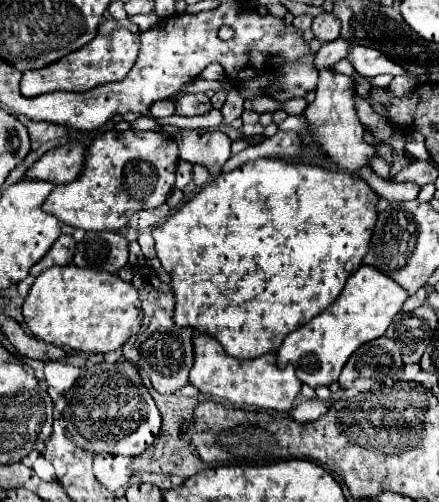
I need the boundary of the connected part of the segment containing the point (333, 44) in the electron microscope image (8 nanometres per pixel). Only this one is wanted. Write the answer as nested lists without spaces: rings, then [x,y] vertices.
[[[338,37],[336,41],[330,41],[330,43],[324,43],[320,47],[320,51],[316,53],[316,59],[314,59],[314,65],[316,69],[324,69],[324,67],[332,67],[336,65],[340,59],[344,59],[348,55],[348,41],[344,41],[342,37]]]

